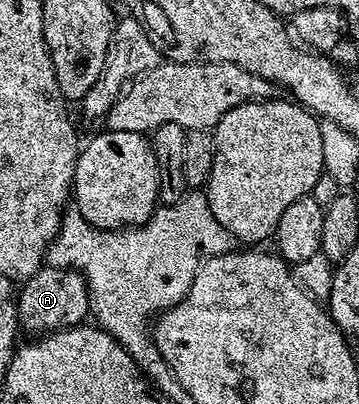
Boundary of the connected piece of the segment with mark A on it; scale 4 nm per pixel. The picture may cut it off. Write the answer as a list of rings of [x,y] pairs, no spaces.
[[[45,264],[19,287],[16,316],[19,329],[29,330],[32,336],[47,336],[57,330],[67,330],[69,326],[81,325],[89,317],[88,281],[76,270]]]

